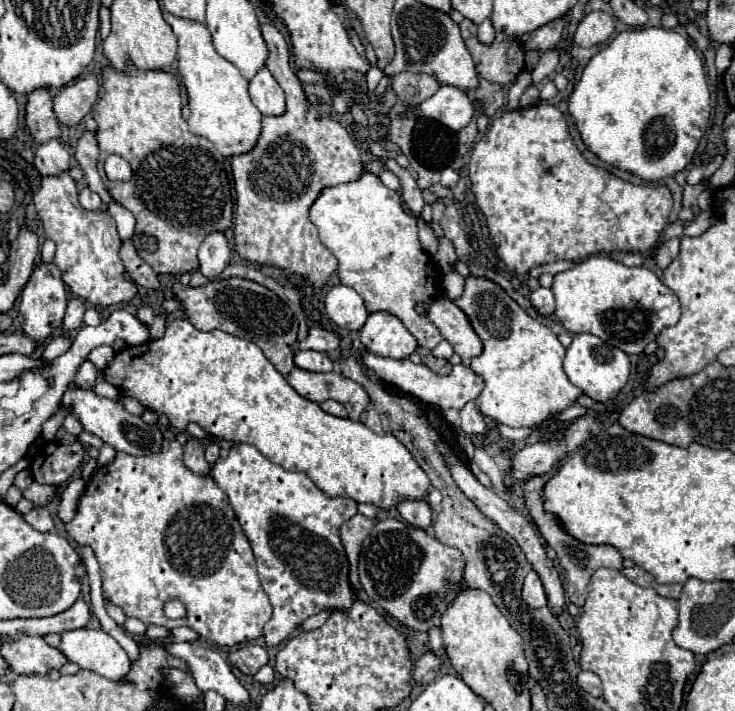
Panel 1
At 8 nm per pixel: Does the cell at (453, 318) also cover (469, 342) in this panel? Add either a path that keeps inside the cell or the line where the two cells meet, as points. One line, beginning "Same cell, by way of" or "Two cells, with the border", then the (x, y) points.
Same cell, by way of (462, 329)

